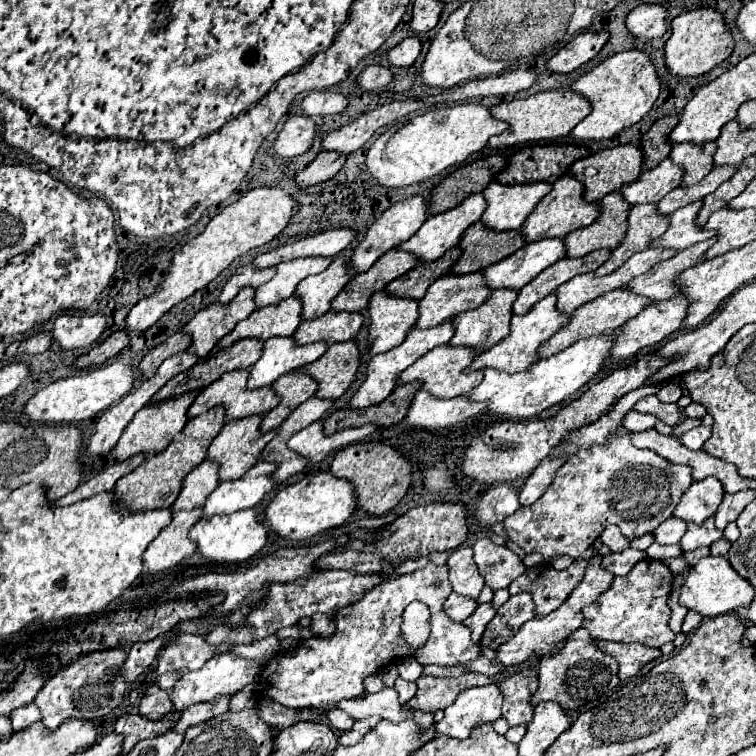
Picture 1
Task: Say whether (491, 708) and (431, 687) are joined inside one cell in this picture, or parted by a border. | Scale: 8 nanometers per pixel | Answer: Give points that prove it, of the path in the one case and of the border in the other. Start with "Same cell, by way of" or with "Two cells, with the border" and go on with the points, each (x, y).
Two cells, with the border (443, 710), (453, 704), (463, 690), (486, 686), (495, 682)

